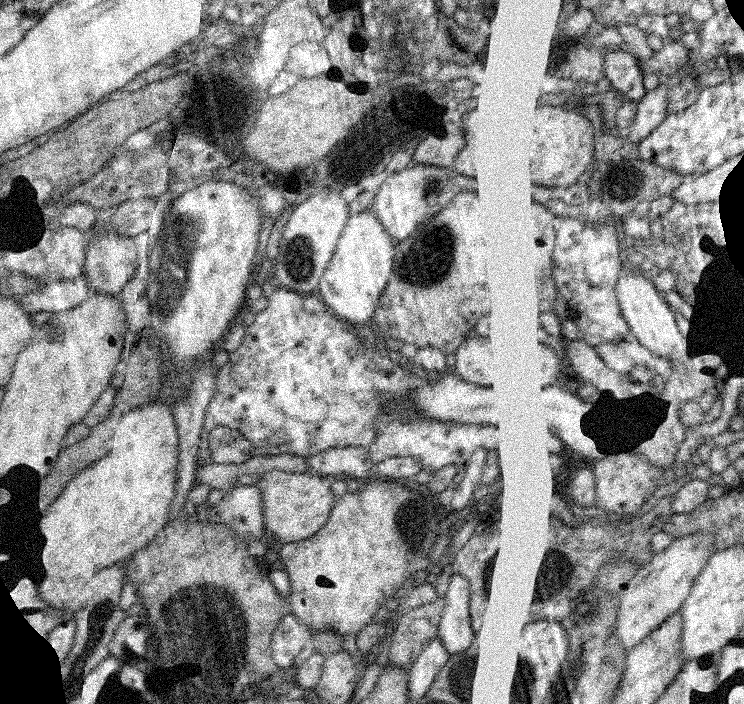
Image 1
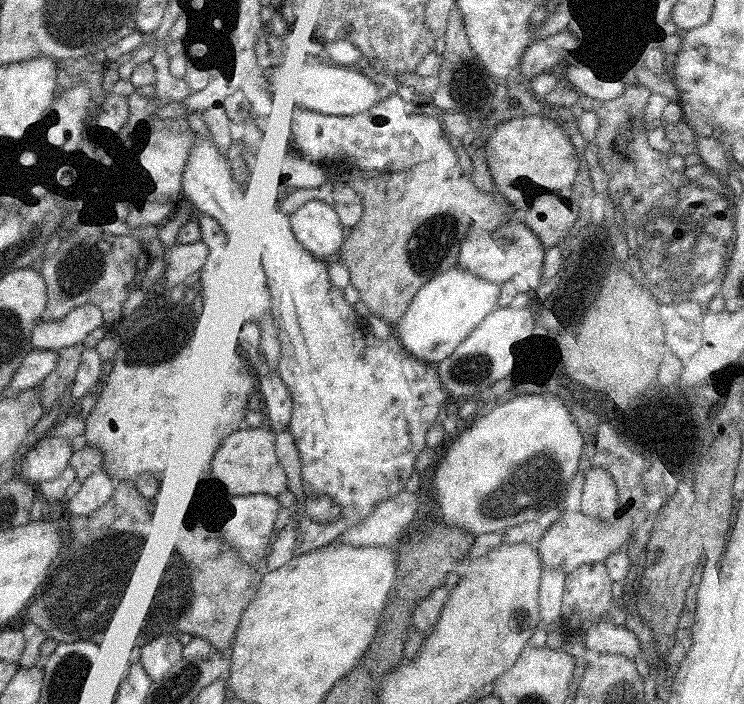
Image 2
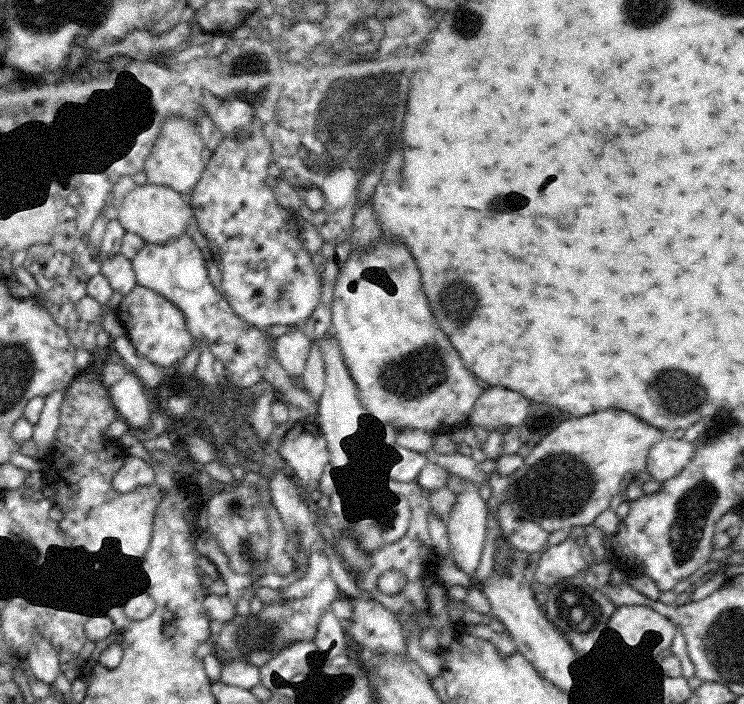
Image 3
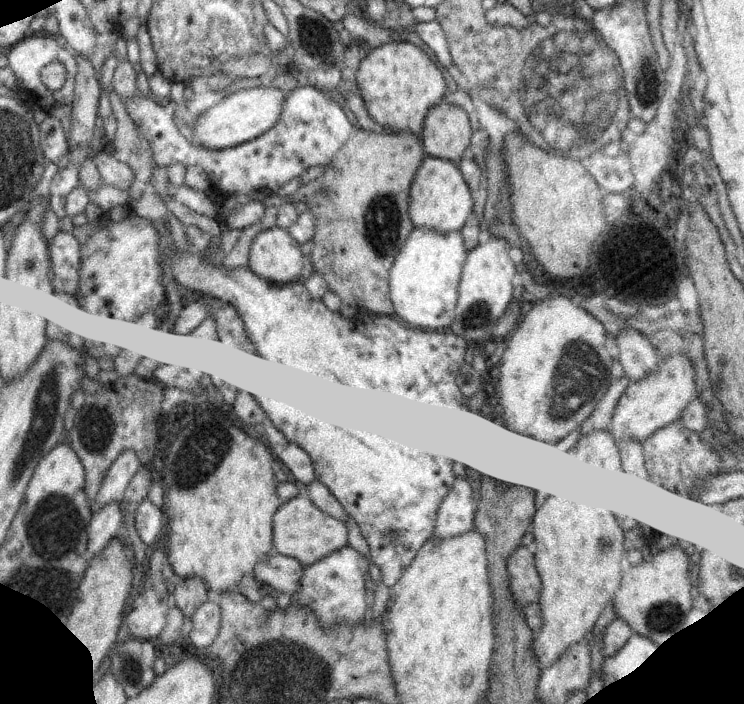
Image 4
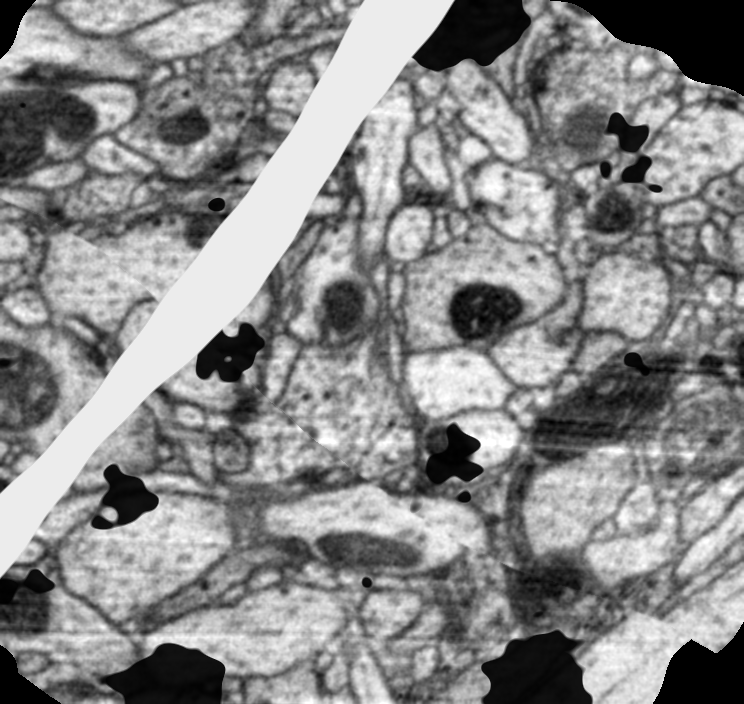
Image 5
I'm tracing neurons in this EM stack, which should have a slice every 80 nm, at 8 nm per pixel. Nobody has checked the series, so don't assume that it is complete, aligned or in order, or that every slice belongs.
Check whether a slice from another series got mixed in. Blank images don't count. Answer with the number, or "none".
3

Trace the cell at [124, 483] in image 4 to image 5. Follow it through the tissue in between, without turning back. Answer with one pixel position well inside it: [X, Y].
[106, 155]

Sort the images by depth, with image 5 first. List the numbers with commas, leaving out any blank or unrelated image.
5, 1, 2, 4

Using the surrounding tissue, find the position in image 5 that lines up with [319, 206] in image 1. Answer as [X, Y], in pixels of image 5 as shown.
[511, 447]

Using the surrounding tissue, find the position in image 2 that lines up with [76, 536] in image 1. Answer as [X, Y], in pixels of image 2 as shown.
[297, 659]

